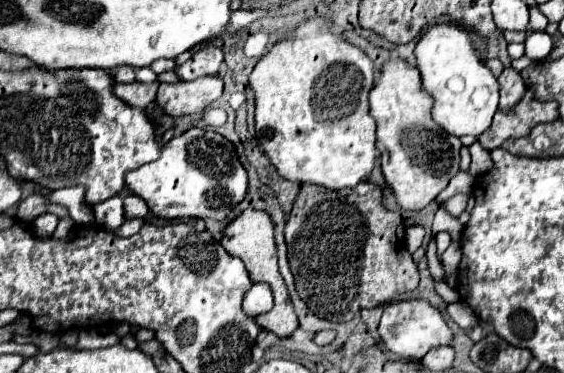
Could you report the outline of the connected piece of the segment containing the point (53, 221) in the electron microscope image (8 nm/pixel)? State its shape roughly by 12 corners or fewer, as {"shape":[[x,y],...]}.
{"shape":[[54,214],[34,220],[38,238],[52,236],[58,220]]}

